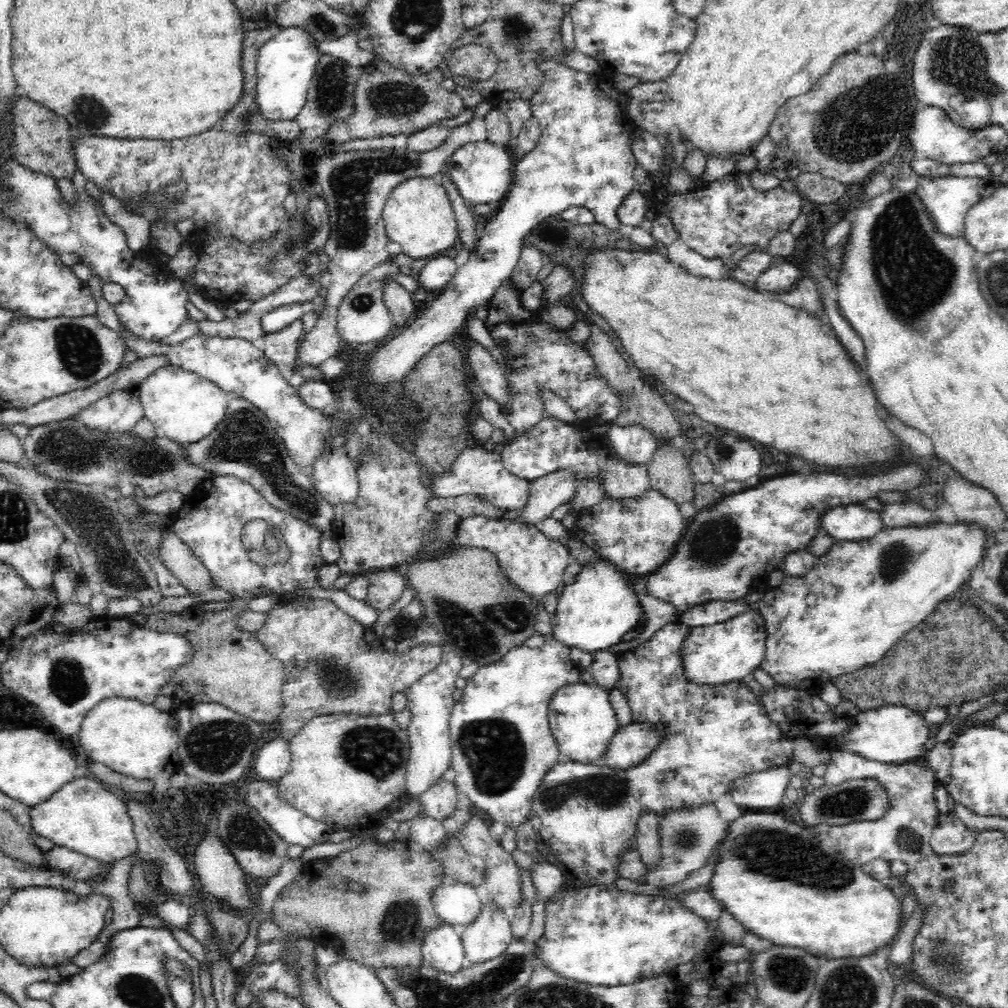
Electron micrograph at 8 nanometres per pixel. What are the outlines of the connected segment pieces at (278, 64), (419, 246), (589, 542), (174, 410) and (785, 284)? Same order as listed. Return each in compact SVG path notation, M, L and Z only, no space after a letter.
M303 25L281 27L260 46L257 52L255 101L271 122L295 120L300 114L321 54L318 39Z
M412 177L401 182L390 193L383 210L385 220L385 231L388 238L396 244L401 244L402 253L410 258L426 258L426 256L437 256L438 252L448 252L452 244L458 244L459 227L455 218L454 207L443 184L437 184L432 177Z
M654 487L641 495L606 496L594 506L577 513L572 533L592 551L629 574L646 576L672 556L688 526L689 522L682 517L679 507L675 499L668 498Z
M174 365L158 367L139 384L139 391L145 416L155 425L156 433L186 446L207 437L227 414L229 394L226 391Z
M776 262L766 267L756 281L758 291L779 295L789 293L796 288L803 274L790 262Z

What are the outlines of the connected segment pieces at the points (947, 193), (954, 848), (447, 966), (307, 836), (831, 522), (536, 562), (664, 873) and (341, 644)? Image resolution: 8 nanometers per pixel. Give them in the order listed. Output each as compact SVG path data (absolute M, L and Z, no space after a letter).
M916 174L916 177L918 179L914 194L920 198L920 204L924 205L925 212L928 212L933 228L950 237L964 237L967 210L993 191L992 181L995 179L990 176L988 179L968 178L968 175Z
M939 814L931 832L933 852L939 855L960 854L972 846L978 832L968 828L955 814Z
M440 923L425 931L421 939L424 966L444 974L456 974L467 964L459 928L451 923Z
M264 779L254 780L254 782L248 784L246 792L248 792L247 802L256 808L256 811L260 812L260 817L264 819L264 822L289 845L298 844L302 848L310 848L314 844L330 842L330 836L335 832L335 829L328 824L324 825L324 822L320 822L320 820L310 819L308 815L304 815L289 803L286 803L284 799L280 799L278 796L278 782L270 782Z
M862 505L835 506L828 509L818 529L836 541L861 541L872 538L884 528L880 512Z
M480 515L462 518L456 533L456 546L480 548L498 559L501 570L516 586L530 594L538 609L543 608L544 596L561 588L562 577L570 564L570 552L559 540L550 539L534 525L524 525L513 520L489 519Z
M706 802L702 806L670 810L670 812L660 816L658 826L658 864L648 868L652 869L652 872L648 872L646 878L653 886L668 888L672 884L686 880L691 872L708 864L708 856L714 852L714 848L720 842L723 842L731 823L720 817L714 802Z
M285 600L284 606L276 606L265 614L265 622L257 630L256 637L266 650L283 663L286 673L283 686L283 702L277 722L280 724L280 735L286 741L290 739L315 716L324 714L356 713L369 717L392 714L391 700L396 693L402 693L410 685L421 679L427 672L434 670L441 661L441 646L424 643L400 654L388 651L374 644L372 626L362 626L330 600L312 600L306 606L291 605L292 600Z

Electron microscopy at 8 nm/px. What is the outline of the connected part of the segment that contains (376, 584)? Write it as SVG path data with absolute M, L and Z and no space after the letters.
M373 570L366 574L369 580L369 592L366 604L373 606L378 613L390 608L402 594L401 581L388 571Z

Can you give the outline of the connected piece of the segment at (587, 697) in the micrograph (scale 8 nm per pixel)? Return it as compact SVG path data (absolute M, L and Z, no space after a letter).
M576 682L560 687L552 694L548 702L549 725L559 747L559 762L578 762L581 764L595 764L602 760L602 755L609 746L610 738L621 727L617 721L617 714L609 698L609 691L598 683Z

